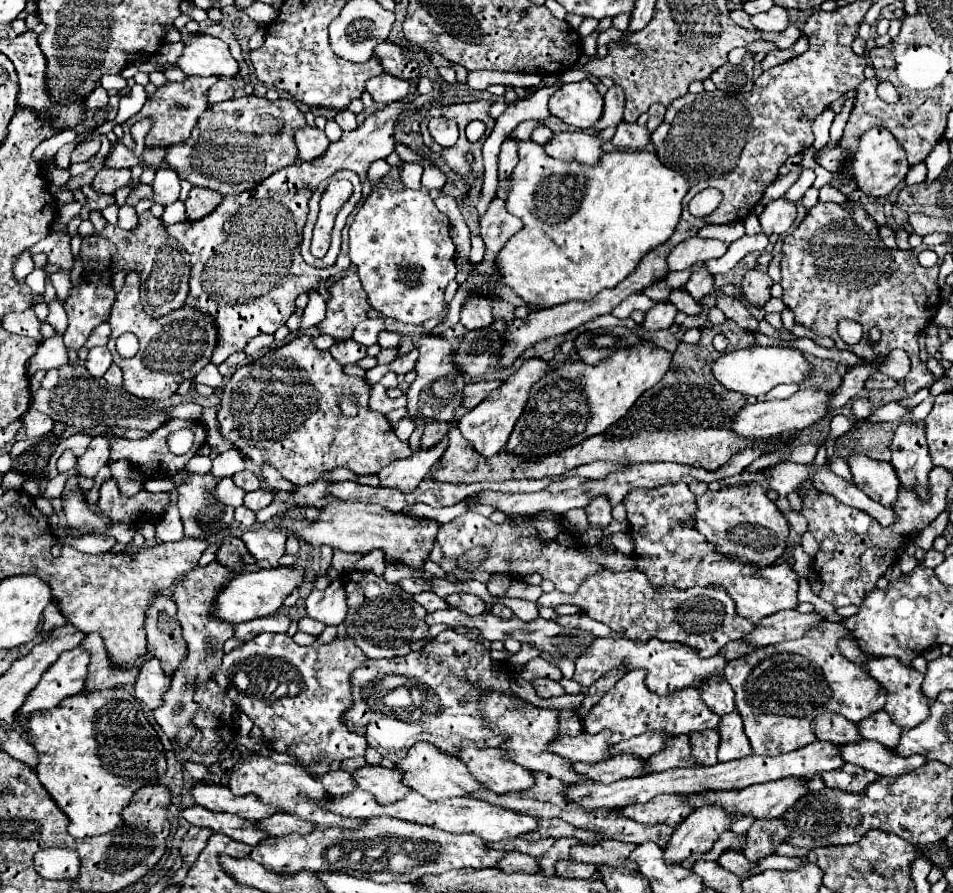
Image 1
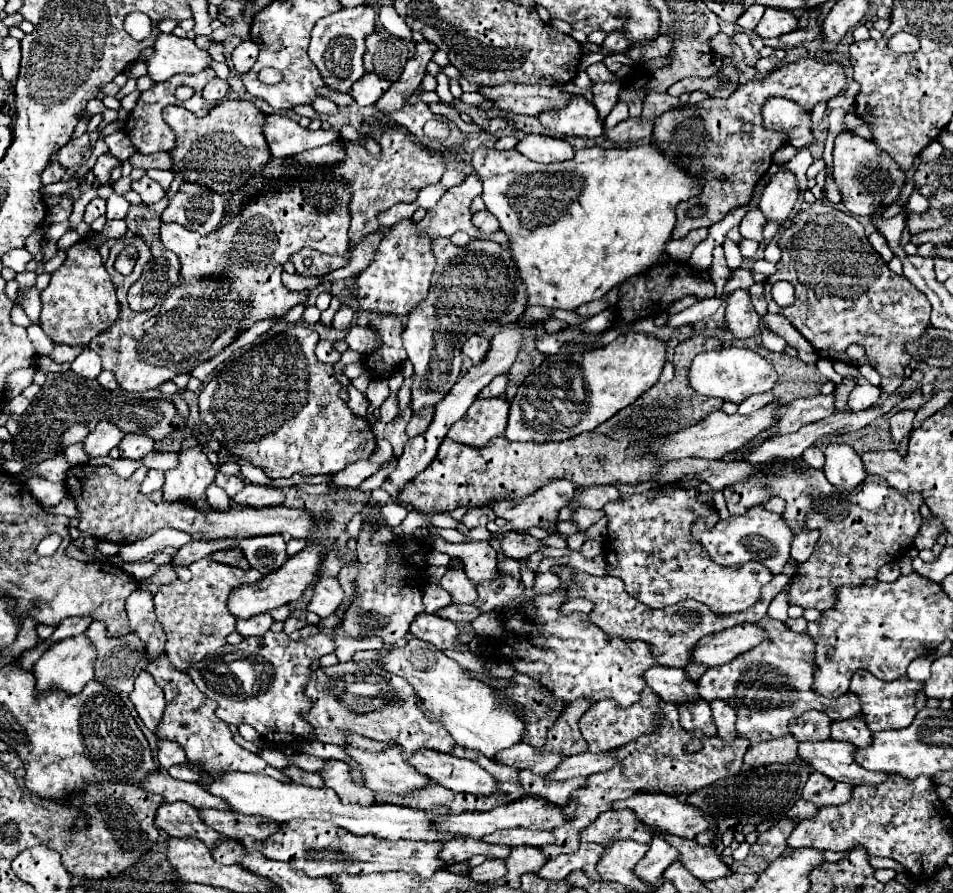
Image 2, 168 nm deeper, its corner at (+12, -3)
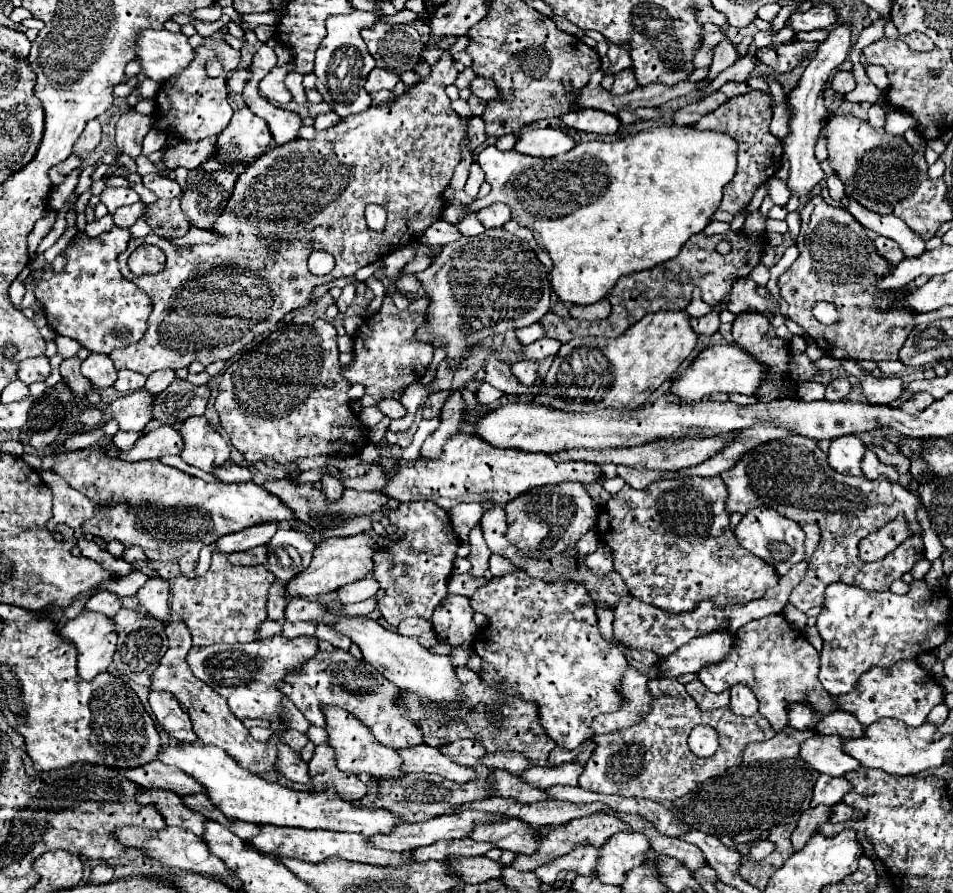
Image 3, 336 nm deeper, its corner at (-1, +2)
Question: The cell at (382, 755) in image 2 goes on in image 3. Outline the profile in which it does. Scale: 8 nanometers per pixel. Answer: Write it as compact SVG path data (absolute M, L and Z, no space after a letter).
M322 707L322 711L326 717L328 745L334 749L336 767L340 771L352 771L356 775L370 773L374 777L386 777L386 779L396 779L398 775L404 775L400 769L400 765L402 765L400 755L390 747L382 747L382 743L378 743L374 737L370 737L370 731L366 727L362 727L362 723L358 723L358 719L354 719L354 715L350 715L348 711L344 711L340 707Z

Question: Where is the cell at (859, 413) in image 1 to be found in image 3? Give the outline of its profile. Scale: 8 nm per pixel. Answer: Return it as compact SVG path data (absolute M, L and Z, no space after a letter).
M848 359L842 363L842 367L846 369L846 373L856 375L862 379L862 389L864 389L864 397L868 399L868 403L874 405L890 405L892 401L900 399L904 393L902 387L902 379L900 377L872 377L872 373L866 371L858 371L856 361Z

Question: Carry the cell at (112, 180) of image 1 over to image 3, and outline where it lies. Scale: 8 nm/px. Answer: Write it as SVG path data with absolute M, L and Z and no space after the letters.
M134 109L124 113L116 123L116 147L136 159L142 151L142 139L152 129L152 115L140 115Z

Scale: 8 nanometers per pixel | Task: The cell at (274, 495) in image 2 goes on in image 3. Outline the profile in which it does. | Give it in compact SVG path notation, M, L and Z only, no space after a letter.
M266 481L264 483L266 491L270 491L272 495L276 495L286 507L290 507L290 511L294 513L294 517L306 525L310 525L322 539L328 537L350 537L350 535L358 535L364 533L368 529L372 529L372 519L370 515L376 513L378 509L384 507L384 503L388 501L386 495L382 495L380 491L372 491L372 493L360 493L354 489L344 489L342 497L338 501L328 503L328 499L324 497L324 493L316 487L312 487L310 483L302 485L302 483L294 483L294 481Z

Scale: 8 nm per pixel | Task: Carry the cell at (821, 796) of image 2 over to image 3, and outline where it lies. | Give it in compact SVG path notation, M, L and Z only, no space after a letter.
M820 775L814 785L814 795L810 801L810 807L816 805L836 805L842 801L842 797L852 789L852 785L844 777L830 777L830 775Z

